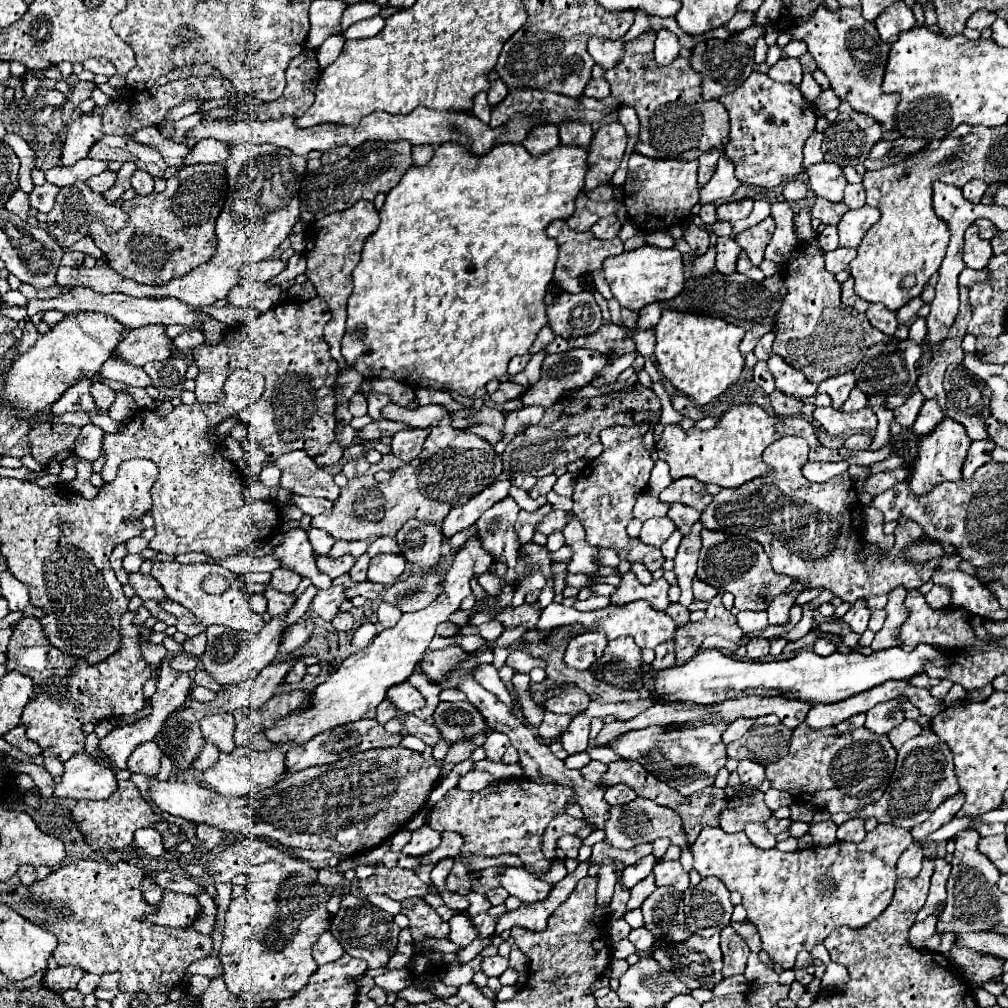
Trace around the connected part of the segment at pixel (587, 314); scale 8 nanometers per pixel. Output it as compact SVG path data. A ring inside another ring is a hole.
M590 291L562 293L548 305L548 325L564 339L580 337L596 331L602 323L602 313Z

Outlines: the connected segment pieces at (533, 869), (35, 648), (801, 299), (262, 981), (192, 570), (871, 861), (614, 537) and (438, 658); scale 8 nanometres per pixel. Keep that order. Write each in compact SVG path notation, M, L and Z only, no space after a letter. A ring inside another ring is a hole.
M524 777L512 781L498 781L490 793L470 793L460 787L450 789L428 815L428 825L436 831L456 831L464 837L462 855L486 855L497 857L512 854L522 859L532 875L548 873L552 861L544 857L542 837L554 815L564 813L564 805L574 801L574 789L556 783L536 783ZM436 813L436 815L434 815Z
M134 613L122 615L122 619L120 619L120 649L116 651L116 655L112 655L96 665L90 665L88 661L74 657L74 655L68 655L64 651L58 651L54 645L50 645L38 617L24 617L16 625L14 635L10 639L10 645L8 645L8 653L6 653L6 657L8 657L6 667L16 669L24 675L30 675L34 681L36 699L30 701L22 711L22 725L26 727L28 739L36 741L42 749L52 747L56 751L56 755L60 755L62 761L68 761L72 755L84 753L84 739L86 739L86 735L82 731L84 723L100 723L102 719L136 715L138 711L144 709L142 689L144 689L144 683L150 679L152 671L150 671L150 665L144 661L140 647L138 647L138 637L140 637L142 627L134 625L132 619L134 619Z
M806 207L794 213L794 231L798 247L782 267L786 295L776 315L776 339L772 351L786 363L800 369L808 381L820 383L828 377L854 371L864 351L874 343L888 343L890 337L876 331L864 313L842 305L840 283L824 269L824 251L818 245L818 233L810 225L812 215Z
M245 837L240 841L234 838L225 846L221 845L220 853L212 854L209 851L200 859L189 861L189 865L196 861L205 864L208 874L213 878L212 884L219 882L231 882L239 875L245 874L252 877L246 885L246 893L238 899L234 899L226 913L226 927L224 927L224 941L220 949L220 961L224 965L224 981L230 993L266 993L274 989L286 989L286 991L300 991L308 985L308 979L318 969L318 963L312 957L312 943L316 937L330 927L330 913L326 911L326 901L332 897L332 887L322 887L316 883L316 869L310 867L308 861L302 861L294 855L278 851L278 847L272 847L264 843L262 839Z
M166 561L166 563L154 563L152 567L152 577L164 587L166 595L184 605L188 611L192 611L196 615L196 623L200 625L224 625L224 627L230 627L230 629L238 629L238 631L260 631L264 627L264 621L262 617L250 607L250 601L248 601L248 593L246 593L246 583L230 573L228 569L224 569L222 565L216 565L216 563L192 563L192 565L182 565L178 561ZM210 575L222 575L230 587L220 593L220 595L210 595L202 589L202 581Z
M880 823L874 831L866 833L864 841L860 843L836 841L828 847L808 847L790 853L782 853L776 847L760 849L752 845L744 833L726 833L722 827L704 827L692 845L692 855L694 869L702 877L714 875L730 891L738 891L742 895L742 905L748 911L748 921L758 927L762 949L780 969L792 969L796 955L800 951L810 951L816 943L822 943L832 929L842 925L860 929L890 905L896 883L896 861L910 845L910 831L890 823Z
M640 423L631 427L614 425L600 433L600 443L604 445L604 451L592 459L578 475L576 487L574 487L574 509L572 513L580 519L582 527L586 529L586 541L596 547L608 547L614 549L620 559L626 559L630 563L644 563L648 571L656 571L662 567L664 557L660 549L652 545L644 545L636 537L628 537L626 525L632 519L632 507L636 503L636 497L644 491L650 471L654 467L652 457L642 447L642 437L649 429L650 423Z
M446 647L440 651L426 651L424 659L420 663L422 663L422 669L428 675L428 679L438 681L466 657L468 657L468 653L464 653L460 647Z

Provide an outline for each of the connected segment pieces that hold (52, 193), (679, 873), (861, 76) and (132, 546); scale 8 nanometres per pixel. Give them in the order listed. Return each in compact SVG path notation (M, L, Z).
M44 183L42 187L34 187L32 193L28 195L30 197L30 205L34 209L38 209L40 213L48 213L54 205L54 199L56 199L56 193L60 189L56 185L50 185L50 183Z
M660 861L654 867L656 885L672 885L678 891L688 889L688 873L682 869L680 861Z
M818 5L810 19L796 19L792 25L792 37L808 45L808 53L814 57L818 69L830 79L830 87L840 99L848 101L852 109L874 117L888 131L894 129L896 103L900 99L898 95L886 95L880 91L880 77L884 73L890 45L880 39L874 23L866 21L858 7L840 7L830 11L828 7Z
M144 529L138 537L132 537L130 541L126 541L128 553L142 553L148 547L148 541L152 537L154 537L154 529Z

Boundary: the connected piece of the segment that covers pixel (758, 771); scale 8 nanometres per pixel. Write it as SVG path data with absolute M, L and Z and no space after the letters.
M744 759L744 761L738 763L738 775L740 775L740 781L744 785L758 787L764 781L764 765Z

